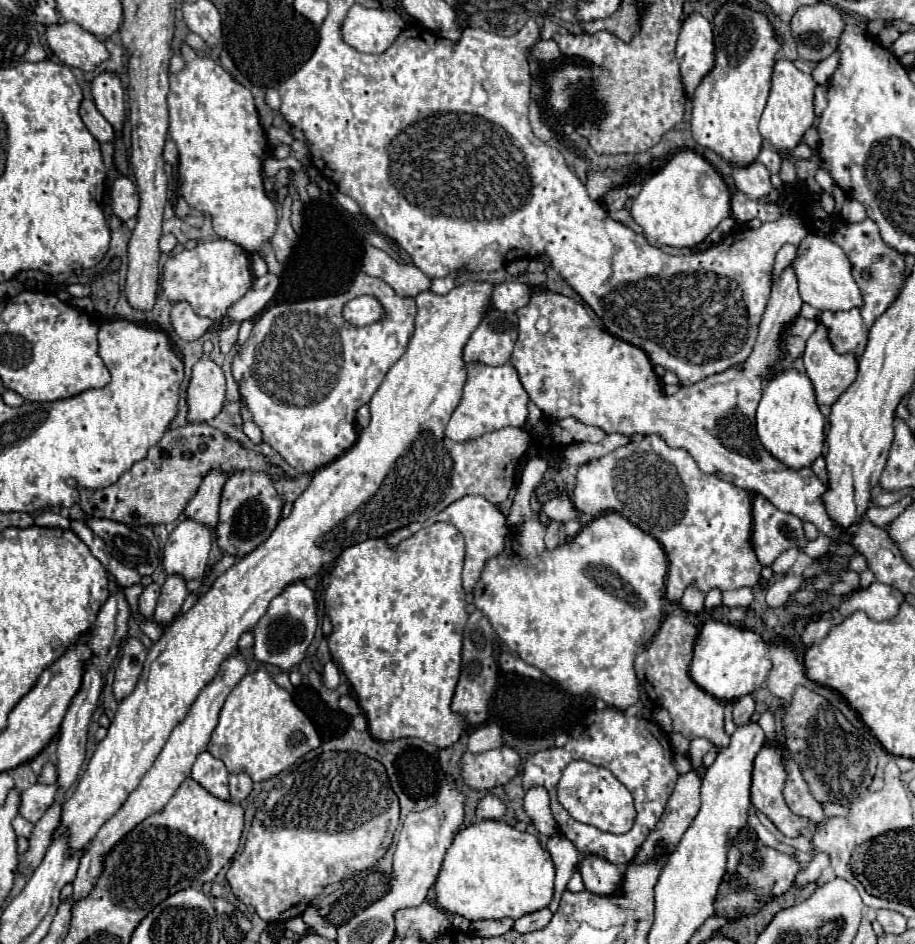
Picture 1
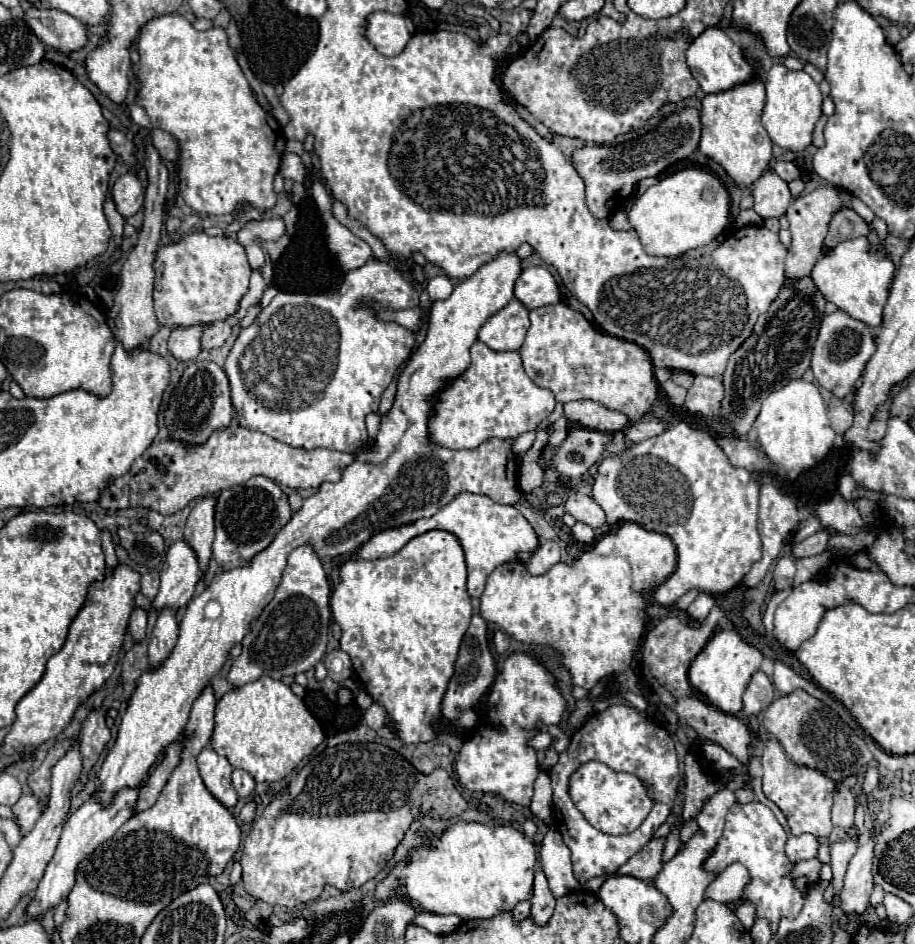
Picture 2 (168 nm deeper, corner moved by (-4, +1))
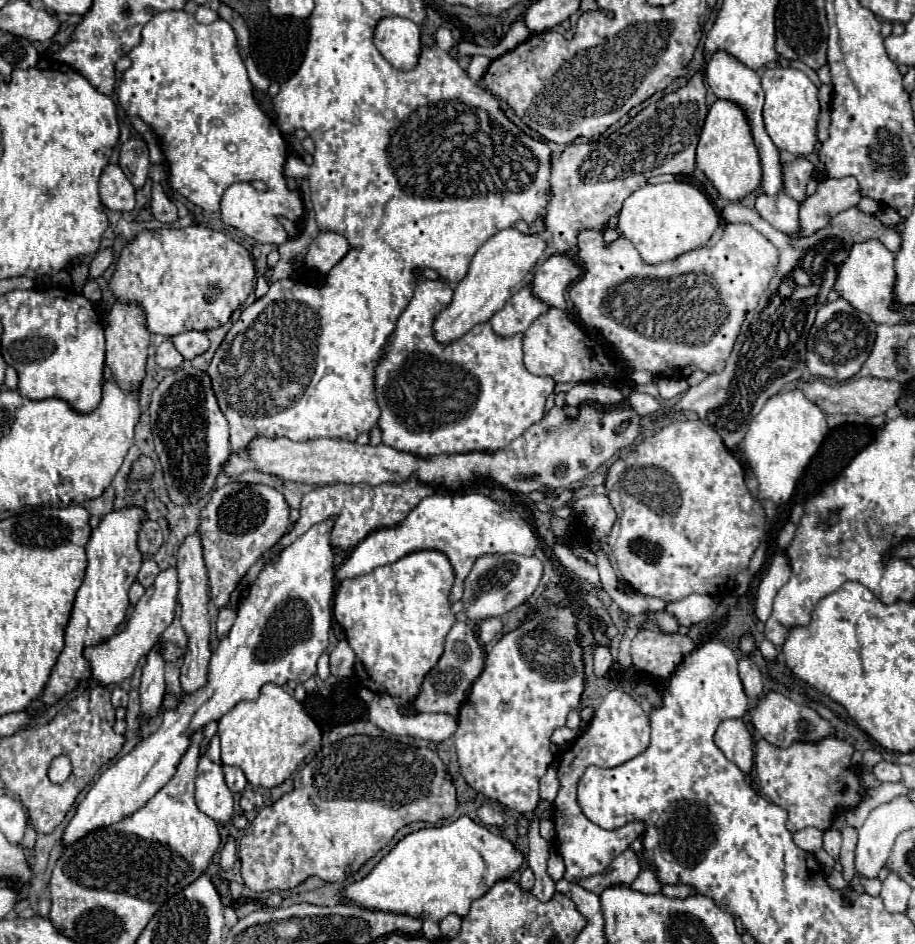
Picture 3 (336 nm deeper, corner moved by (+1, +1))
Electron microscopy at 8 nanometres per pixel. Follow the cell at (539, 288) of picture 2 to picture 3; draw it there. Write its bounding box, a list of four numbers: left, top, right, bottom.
[533,254,583,310]

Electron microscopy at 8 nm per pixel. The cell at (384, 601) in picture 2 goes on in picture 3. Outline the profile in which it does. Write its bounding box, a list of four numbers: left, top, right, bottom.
[335,552,455,712]

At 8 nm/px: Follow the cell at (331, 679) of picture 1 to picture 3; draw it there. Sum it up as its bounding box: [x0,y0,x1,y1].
[331,640,355,678]

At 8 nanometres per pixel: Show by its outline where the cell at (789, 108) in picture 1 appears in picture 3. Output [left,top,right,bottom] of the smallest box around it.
[761,68,819,156]

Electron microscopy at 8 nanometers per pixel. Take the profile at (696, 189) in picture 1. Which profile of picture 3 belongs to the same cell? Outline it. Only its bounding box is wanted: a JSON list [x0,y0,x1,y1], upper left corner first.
[617,182,719,264]

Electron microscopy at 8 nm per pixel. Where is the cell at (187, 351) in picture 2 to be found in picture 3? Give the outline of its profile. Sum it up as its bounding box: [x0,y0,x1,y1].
[155,338,183,370]

